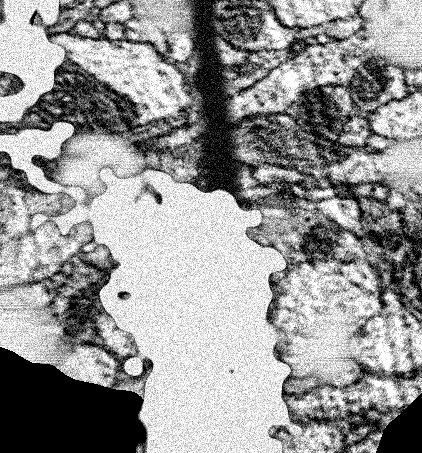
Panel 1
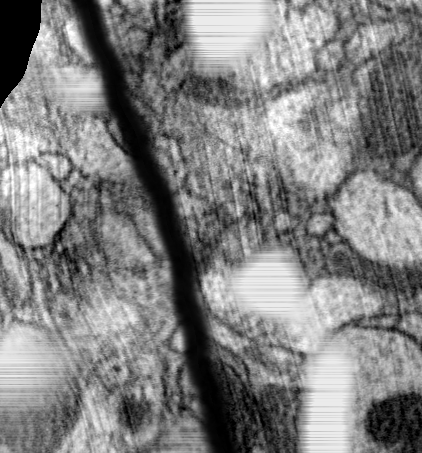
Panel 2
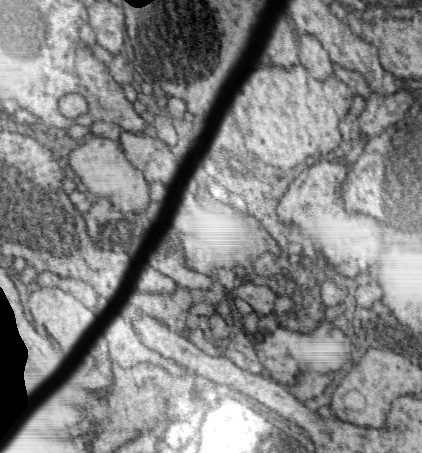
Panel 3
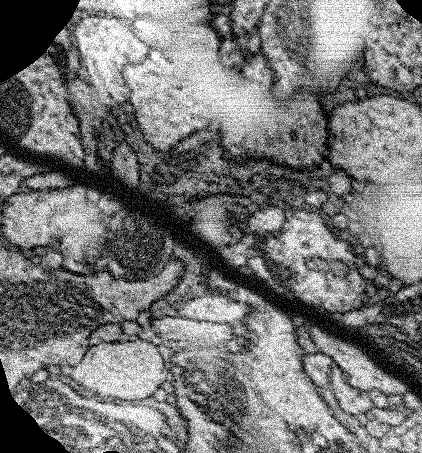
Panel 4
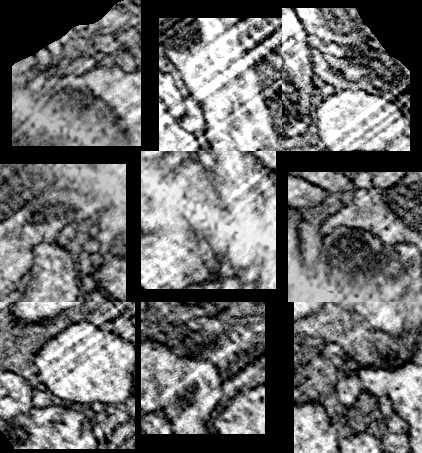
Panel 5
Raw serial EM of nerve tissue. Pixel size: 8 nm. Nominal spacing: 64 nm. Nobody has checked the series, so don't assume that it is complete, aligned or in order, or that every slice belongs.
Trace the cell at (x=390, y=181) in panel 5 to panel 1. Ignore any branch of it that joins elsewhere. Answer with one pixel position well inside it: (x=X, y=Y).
(x=341, y=29)

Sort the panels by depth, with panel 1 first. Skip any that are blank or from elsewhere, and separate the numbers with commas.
1, 3, 2, 4, 5

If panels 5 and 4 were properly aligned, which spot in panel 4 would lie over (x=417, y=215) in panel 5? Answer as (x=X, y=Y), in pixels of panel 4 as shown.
(x=72, y=300)

